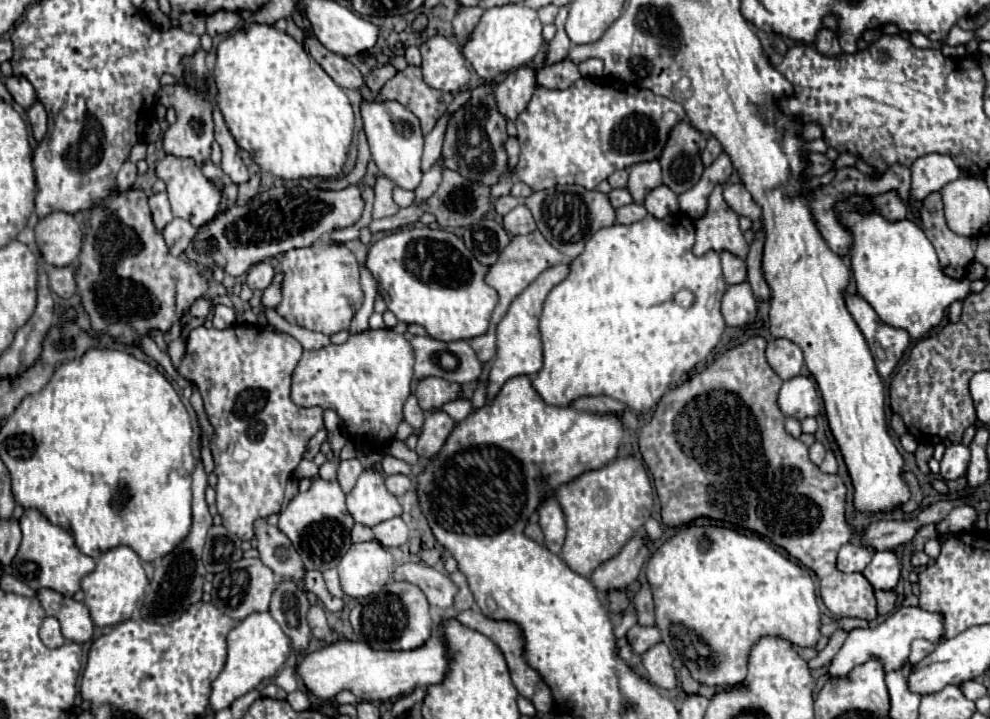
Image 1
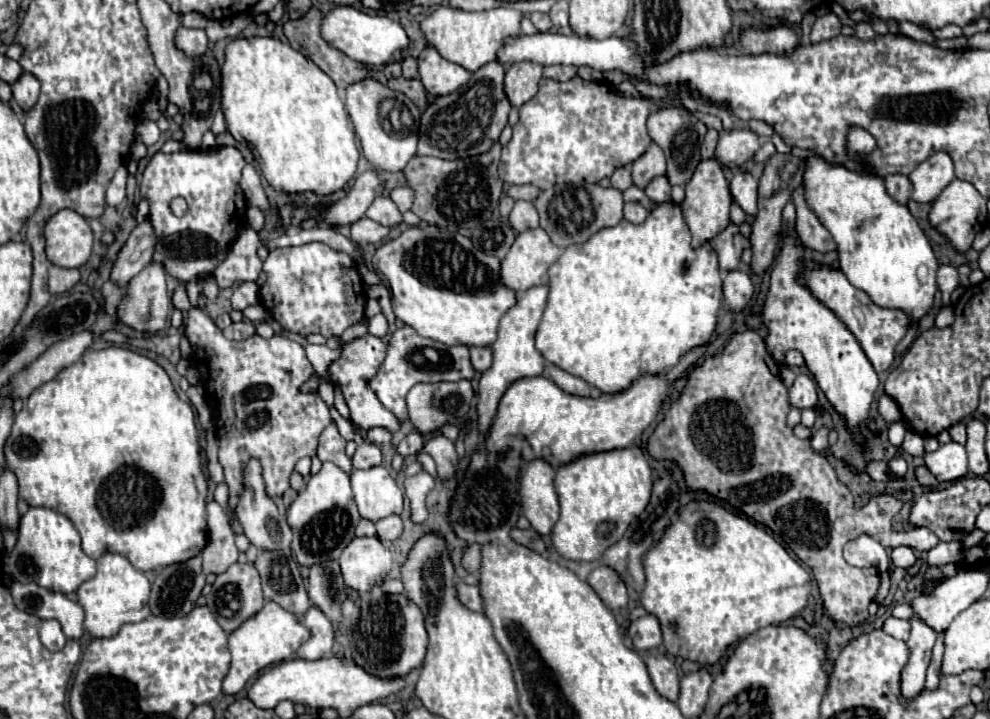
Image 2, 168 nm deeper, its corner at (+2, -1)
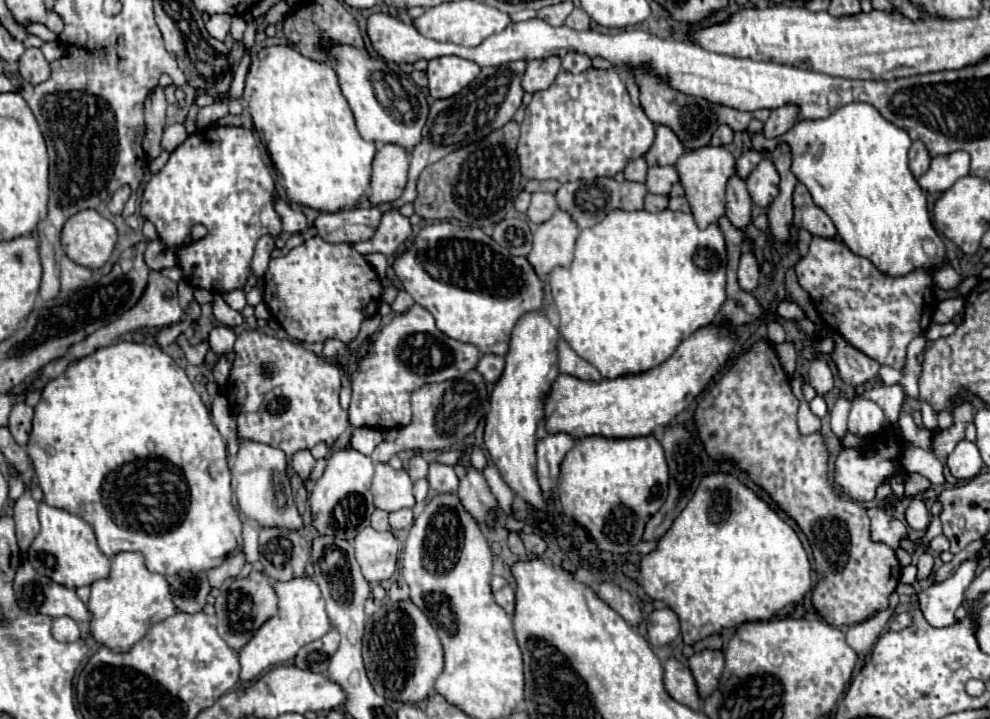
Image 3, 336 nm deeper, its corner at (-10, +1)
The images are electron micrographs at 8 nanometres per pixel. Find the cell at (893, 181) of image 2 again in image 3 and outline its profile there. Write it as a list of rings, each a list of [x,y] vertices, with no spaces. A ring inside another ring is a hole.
[[[913,142],[911,150],[909,150],[909,168],[915,174],[915,178],[925,174],[925,170],[929,168],[929,162],[931,162],[931,156],[929,156],[925,144],[923,142]]]

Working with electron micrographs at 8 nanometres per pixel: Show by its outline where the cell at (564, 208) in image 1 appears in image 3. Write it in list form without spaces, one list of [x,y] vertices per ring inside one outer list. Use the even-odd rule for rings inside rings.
[[[597,178],[593,182],[577,180],[577,182],[567,182],[557,190],[557,202],[561,210],[567,210],[579,228],[589,228],[605,218],[607,212],[621,208],[621,210],[641,210],[643,208],[643,198],[647,194],[647,186],[641,182],[617,182],[613,178]]]

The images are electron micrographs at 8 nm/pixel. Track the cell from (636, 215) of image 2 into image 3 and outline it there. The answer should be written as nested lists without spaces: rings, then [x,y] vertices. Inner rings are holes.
[[[647,194],[645,196],[645,210],[647,212],[661,212],[667,208],[669,198],[667,196],[659,196],[659,194]]]

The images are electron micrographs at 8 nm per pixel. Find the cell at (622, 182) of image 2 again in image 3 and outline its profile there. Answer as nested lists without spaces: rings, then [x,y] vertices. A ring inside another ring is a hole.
[[[635,158],[633,162],[629,162],[625,166],[625,180],[645,182],[645,174],[647,174],[647,162],[645,162],[645,158]]]

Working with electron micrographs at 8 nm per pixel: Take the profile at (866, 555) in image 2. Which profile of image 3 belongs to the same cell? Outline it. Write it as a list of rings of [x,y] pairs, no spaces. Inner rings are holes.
[[[879,506],[869,508],[871,518],[871,536],[877,542],[885,542],[893,550],[899,548],[899,540],[907,536],[907,524],[887,516]]]

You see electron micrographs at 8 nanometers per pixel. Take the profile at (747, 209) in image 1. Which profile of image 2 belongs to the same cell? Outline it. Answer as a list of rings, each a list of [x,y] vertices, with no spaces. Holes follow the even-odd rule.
[[[739,172],[731,180],[733,202],[743,208],[747,216],[757,214],[757,180],[749,172]]]

